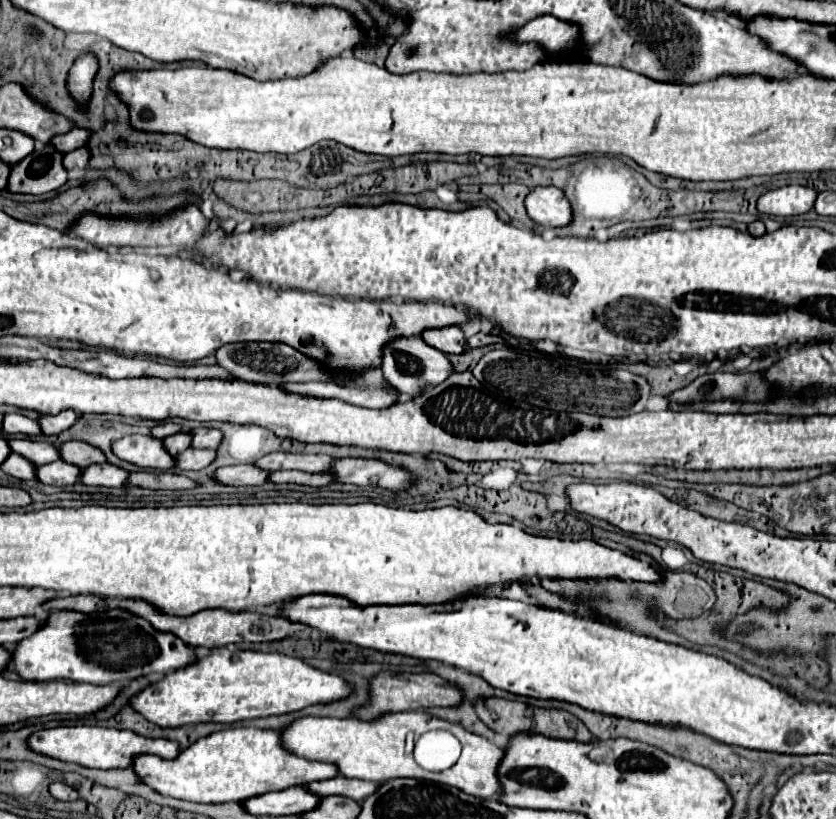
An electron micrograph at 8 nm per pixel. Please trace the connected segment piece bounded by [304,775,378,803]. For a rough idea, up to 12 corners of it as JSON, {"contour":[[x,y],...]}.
{"contour":[[332,777],[304,785],[310,793],[342,795],[354,801],[376,791],[362,779]]}

